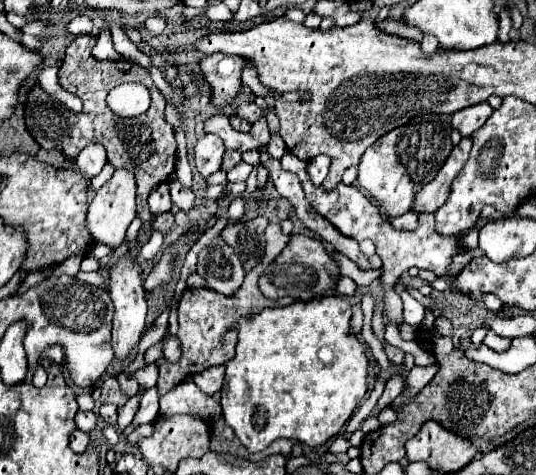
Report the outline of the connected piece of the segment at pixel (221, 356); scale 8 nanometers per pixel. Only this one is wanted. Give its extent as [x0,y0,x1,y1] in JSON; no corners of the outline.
[157,225,293,395]

